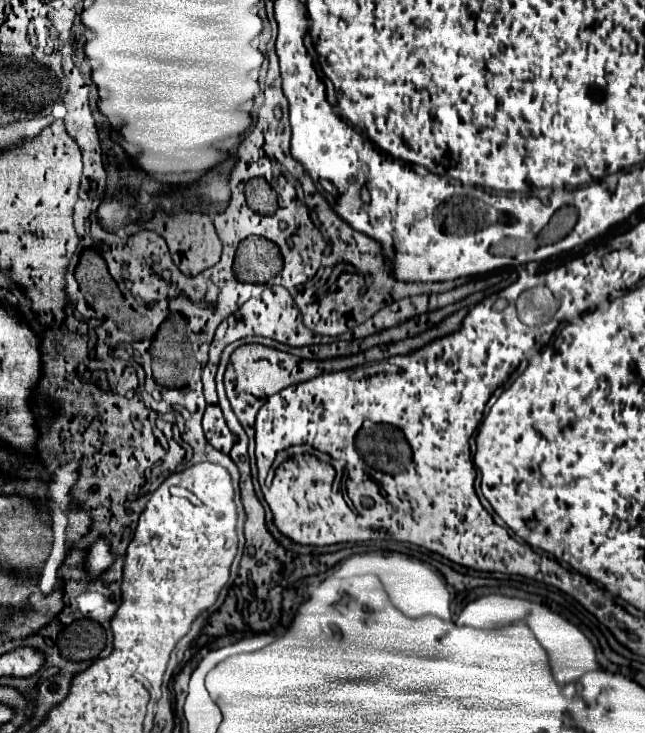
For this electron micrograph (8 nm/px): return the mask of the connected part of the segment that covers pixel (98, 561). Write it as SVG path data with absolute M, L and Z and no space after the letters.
M98 539L88 557L86 557L86 565L88 565L88 571L92 577L98 577L98 573L106 571L110 567L110 561L112 561L112 555L110 555L110 545L106 539Z

